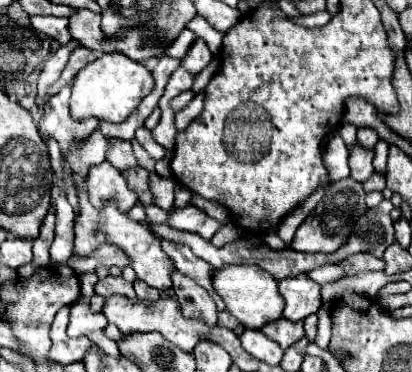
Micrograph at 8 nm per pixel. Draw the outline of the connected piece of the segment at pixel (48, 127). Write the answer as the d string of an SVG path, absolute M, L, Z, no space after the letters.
M66 85L58 95L48 99L38 123L44 135L60 143L62 151L68 151L68 147L74 141L86 139L98 127L96 119L82 119L82 121L72 119L68 99L70 99L70 85Z

